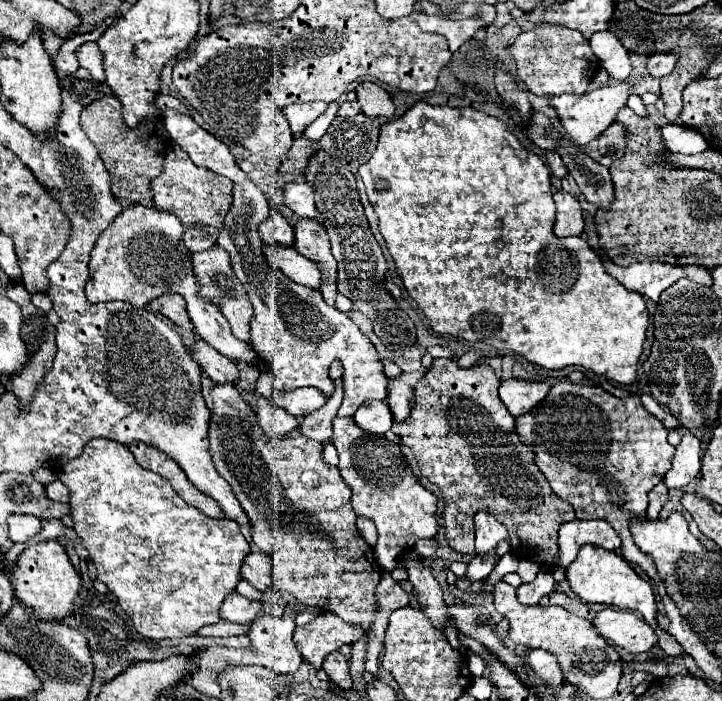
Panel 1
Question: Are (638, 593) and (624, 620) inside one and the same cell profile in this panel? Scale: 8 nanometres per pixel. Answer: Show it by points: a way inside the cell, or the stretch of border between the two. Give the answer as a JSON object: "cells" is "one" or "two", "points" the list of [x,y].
{"cells":"two","points":[[610,607],[616,608],[616,610],[636,612],[638,616],[648,621],[657,634],[658,644]]}

